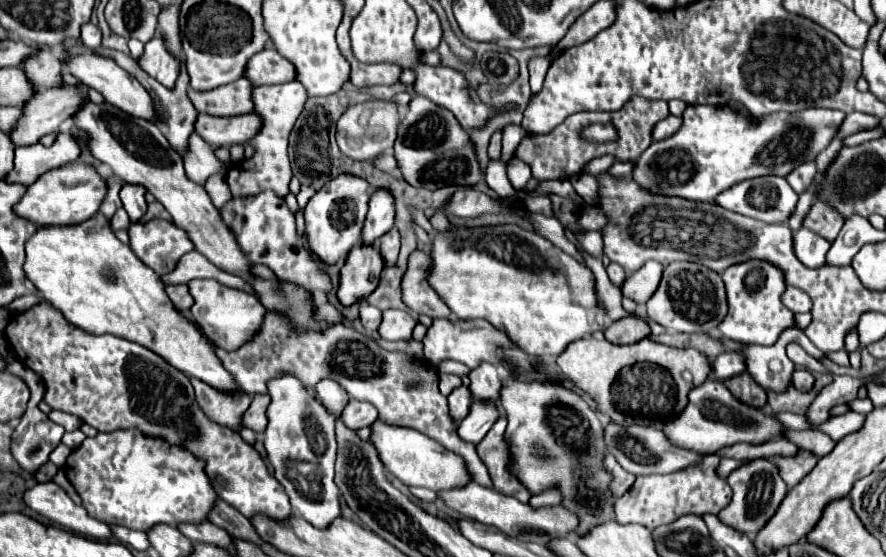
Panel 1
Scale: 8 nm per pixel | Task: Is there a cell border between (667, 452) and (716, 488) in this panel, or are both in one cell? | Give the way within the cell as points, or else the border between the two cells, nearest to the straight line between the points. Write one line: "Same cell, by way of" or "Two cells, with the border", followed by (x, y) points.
Two cells, with the border (636, 476), (676, 473), (678, 470), (687, 469), (687, 467), (690, 466), (697, 466), (702, 461), (702, 458), (706, 457), (706, 454)

